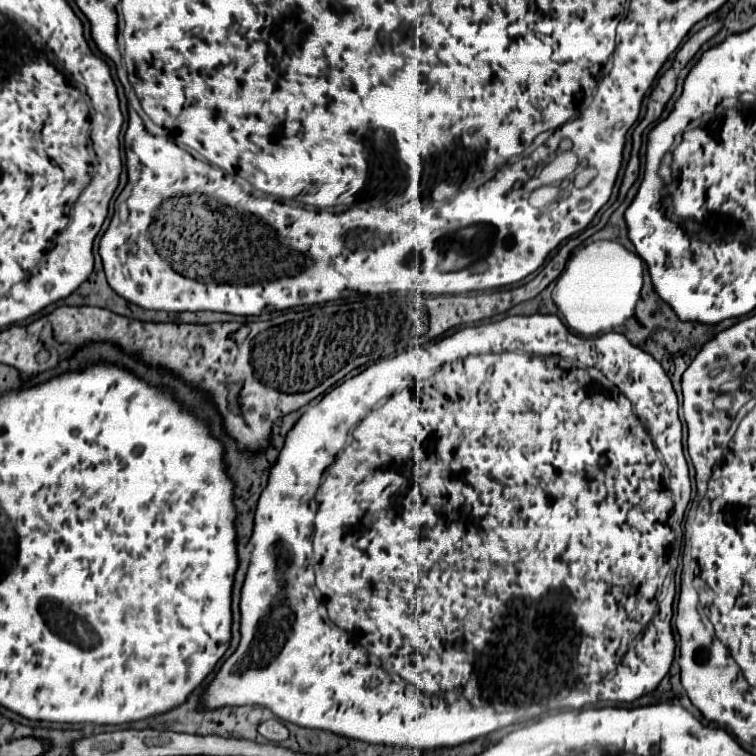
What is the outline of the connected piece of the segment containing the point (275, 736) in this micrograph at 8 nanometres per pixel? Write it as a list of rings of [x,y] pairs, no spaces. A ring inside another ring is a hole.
[[[275,718],[261,722],[259,724],[259,734],[265,736],[267,740],[271,740],[271,742],[285,742],[289,738],[289,730],[285,728],[285,724],[275,720]]]

